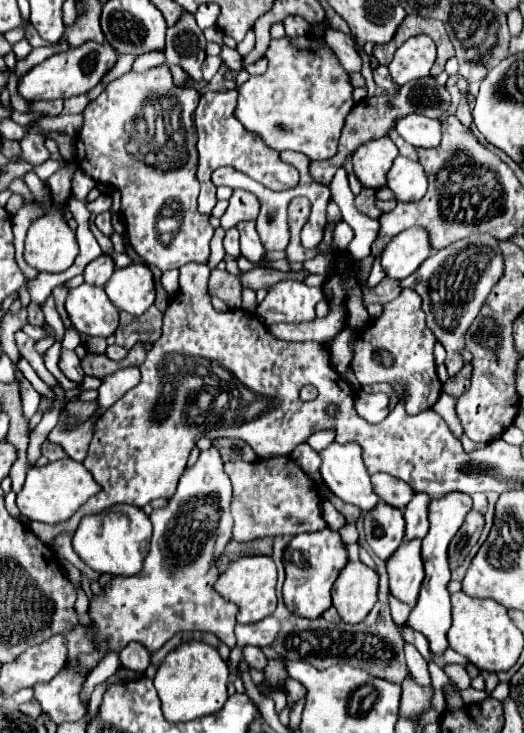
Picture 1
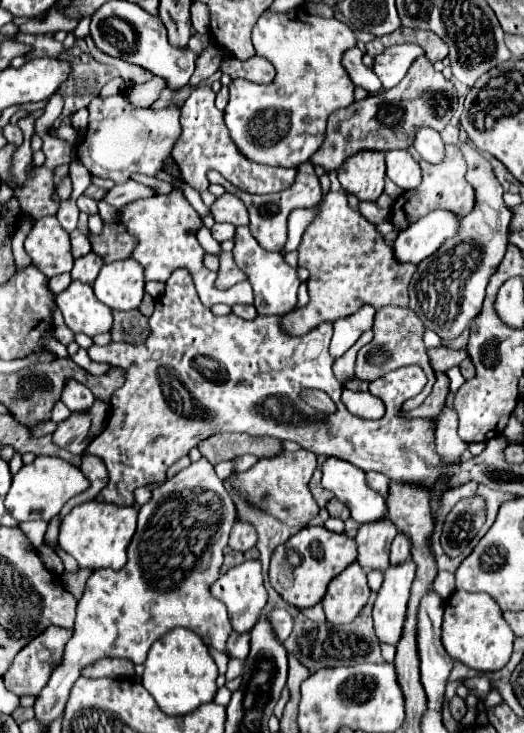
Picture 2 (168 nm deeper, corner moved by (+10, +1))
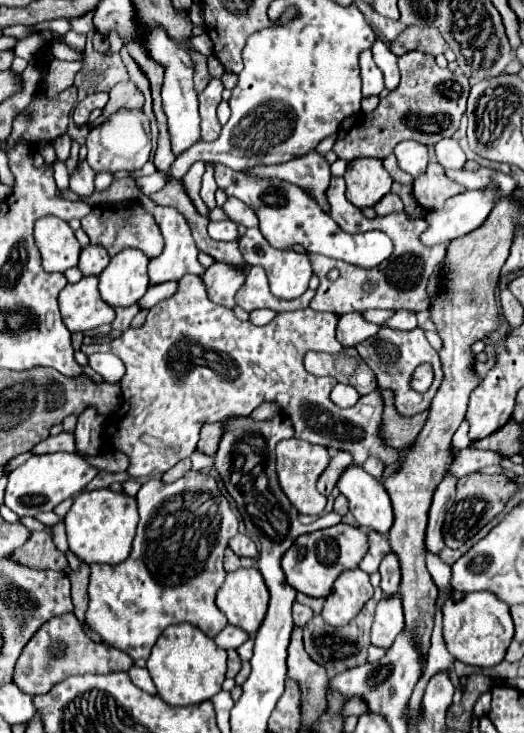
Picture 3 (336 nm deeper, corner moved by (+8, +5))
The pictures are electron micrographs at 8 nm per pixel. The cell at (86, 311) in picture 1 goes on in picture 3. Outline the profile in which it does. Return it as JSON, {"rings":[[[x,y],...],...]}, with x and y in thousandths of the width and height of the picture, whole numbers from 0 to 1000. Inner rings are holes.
{"rings":[[[160,377],[145,387],[130,387],[111,404],[118,437],[134,453],[164,453],[218,437],[218,420],[187,401],[187,379]]]}

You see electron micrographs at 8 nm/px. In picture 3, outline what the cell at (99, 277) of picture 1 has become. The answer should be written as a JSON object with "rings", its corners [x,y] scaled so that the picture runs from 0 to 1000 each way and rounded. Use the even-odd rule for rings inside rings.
{"rings":[[[172,333],[172,336],[156,338],[149,366],[156,368],[160,377],[187,377],[206,363],[206,357],[210,357],[206,344],[195,336]]]}

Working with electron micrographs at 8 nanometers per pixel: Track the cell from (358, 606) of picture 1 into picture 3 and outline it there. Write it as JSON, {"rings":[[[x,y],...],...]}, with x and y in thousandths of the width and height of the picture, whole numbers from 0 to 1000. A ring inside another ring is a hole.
{"rings":[[[687,775],[656,778],[637,794],[634,808],[622,813],[615,843],[630,849],[630,854],[660,854],[706,816],[706,786]]]}

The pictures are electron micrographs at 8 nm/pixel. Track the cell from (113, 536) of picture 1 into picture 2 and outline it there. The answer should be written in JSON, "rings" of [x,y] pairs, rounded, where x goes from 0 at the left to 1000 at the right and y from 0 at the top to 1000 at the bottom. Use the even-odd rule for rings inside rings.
{"rings":[[[168,682],[137,693],[134,701],[122,704],[115,715],[111,742],[122,753],[145,761],[153,775],[214,775],[229,778],[240,769],[240,748],[260,726],[260,704],[263,696],[252,690],[225,690],[210,685]]]}

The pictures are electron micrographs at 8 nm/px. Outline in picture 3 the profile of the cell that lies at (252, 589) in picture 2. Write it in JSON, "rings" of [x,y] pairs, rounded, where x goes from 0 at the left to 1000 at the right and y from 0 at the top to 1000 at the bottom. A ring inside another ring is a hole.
{"rings":[[[454,775],[450,780],[435,780],[424,802],[412,813],[412,827],[431,838],[435,849],[443,854],[462,857],[477,868],[489,865],[496,849],[504,846],[508,829],[511,829],[511,802],[504,797],[504,789],[492,775]]]}

